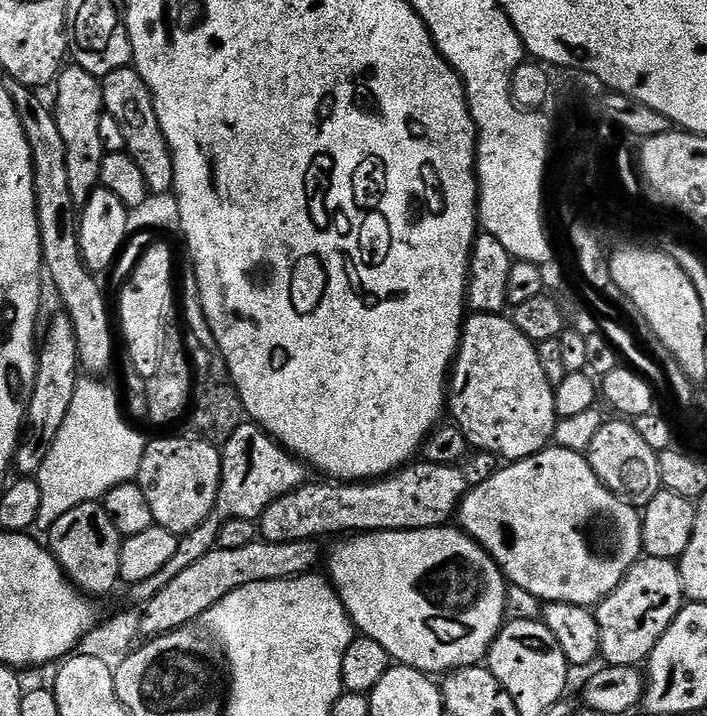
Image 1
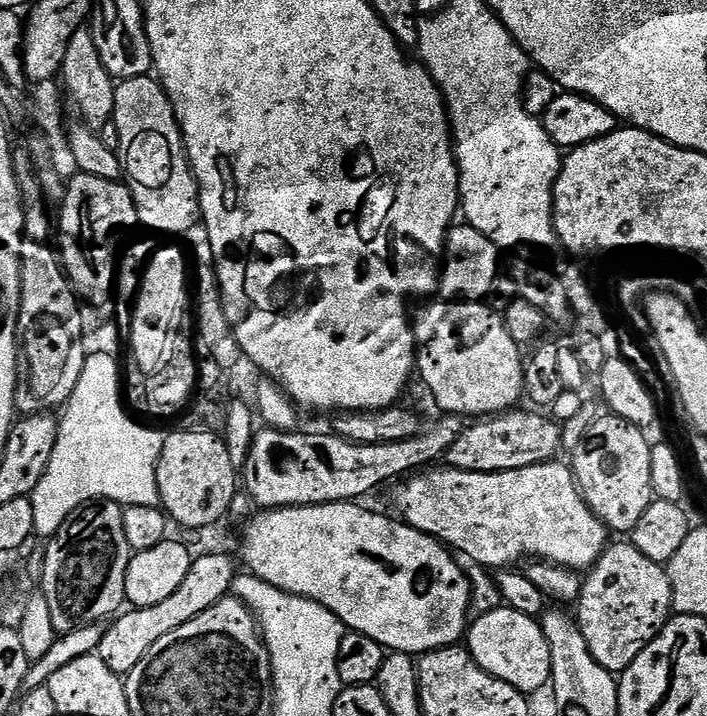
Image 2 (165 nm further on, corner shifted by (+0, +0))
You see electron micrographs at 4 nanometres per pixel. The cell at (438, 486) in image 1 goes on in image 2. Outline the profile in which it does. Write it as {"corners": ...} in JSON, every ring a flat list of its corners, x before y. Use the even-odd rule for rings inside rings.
{"corners":[[509,410,469,423,458,442,450,446,446,457,447,467,478,474,494,474,555,461,559,457,556,455,562,452,561,425,539,411,520,411]]}

